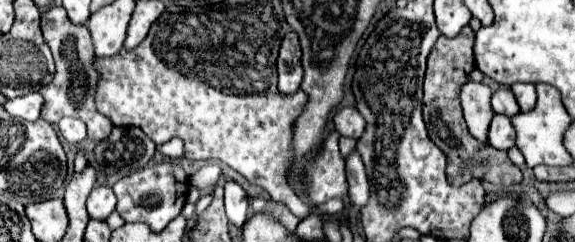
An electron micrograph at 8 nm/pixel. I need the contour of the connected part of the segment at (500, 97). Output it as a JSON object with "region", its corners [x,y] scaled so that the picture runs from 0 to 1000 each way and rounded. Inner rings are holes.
{"region":[[[873,360],[873,368],[866,368],[866,376],[856,393],[856,450],[859,450],[863,467],[880,475],[880,483],[894,483],[897,467],[904,467],[901,417],[897,417],[894,384],[890,384],[883,360]]]}

